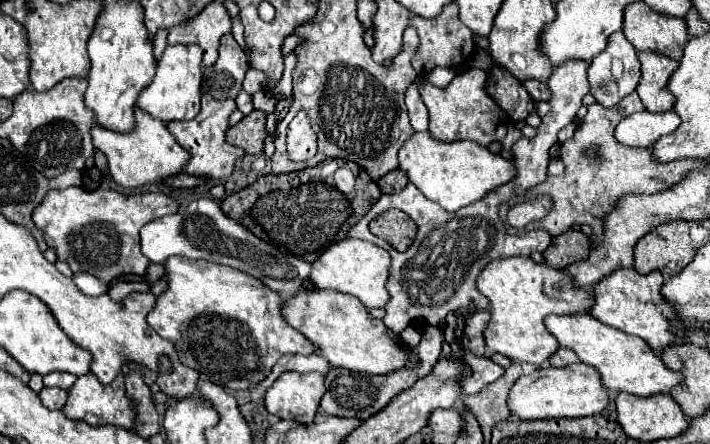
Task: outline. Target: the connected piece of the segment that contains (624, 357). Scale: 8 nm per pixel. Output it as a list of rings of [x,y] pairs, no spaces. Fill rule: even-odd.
[[[550,315],[546,317],[546,329],[558,339],[562,347],[574,349],[582,363],[596,367],[602,375],[602,383],[606,389],[626,391],[638,397],[650,397],[658,393],[670,393],[672,387],[682,383],[682,373],[668,369],[646,341],[608,327],[592,315]]]

